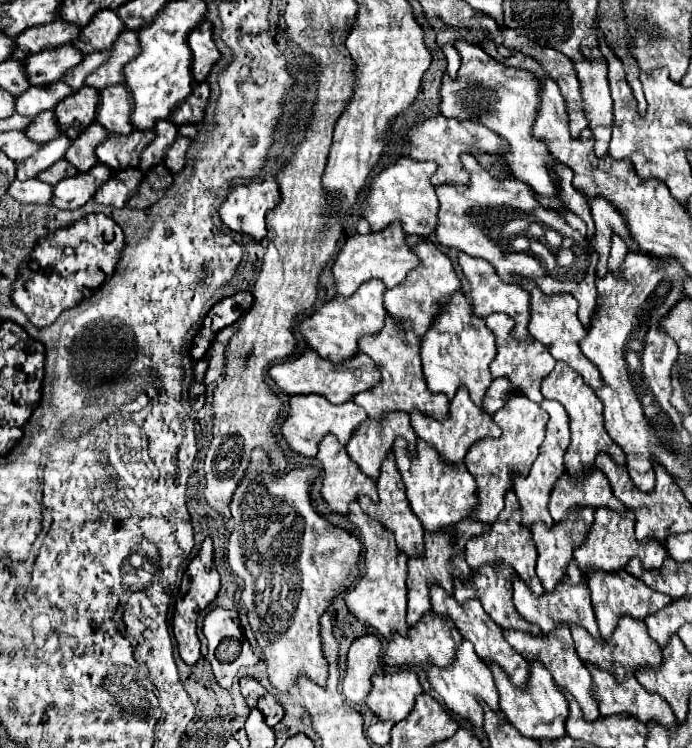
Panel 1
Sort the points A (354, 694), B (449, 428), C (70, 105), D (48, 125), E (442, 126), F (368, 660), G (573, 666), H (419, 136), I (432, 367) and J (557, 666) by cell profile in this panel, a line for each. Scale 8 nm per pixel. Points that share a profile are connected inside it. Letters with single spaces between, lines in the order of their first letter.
A F
B
C
D
E H
G J
I

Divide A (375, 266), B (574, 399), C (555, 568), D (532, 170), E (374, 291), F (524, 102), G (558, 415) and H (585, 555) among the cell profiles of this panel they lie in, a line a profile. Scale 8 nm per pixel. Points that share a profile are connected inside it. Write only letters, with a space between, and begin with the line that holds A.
A
B
C
D F
E
G
H

